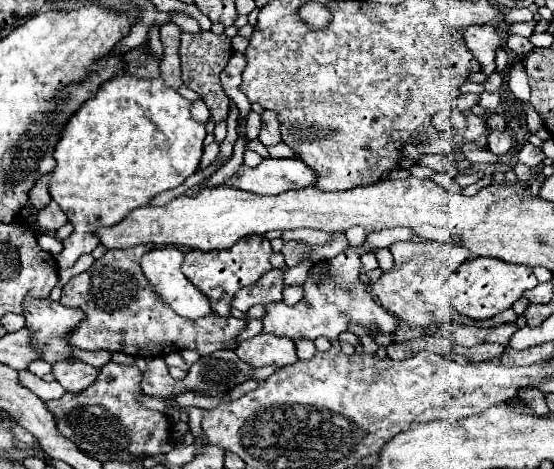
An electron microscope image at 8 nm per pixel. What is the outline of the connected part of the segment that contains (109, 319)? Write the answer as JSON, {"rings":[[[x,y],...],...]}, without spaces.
{"rings":[[[136,245],[130,249],[108,251],[102,259],[96,259],[92,267],[72,277],[64,289],[60,303],[66,307],[78,307],[86,313],[86,321],[72,333],[70,343],[86,351],[122,351],[132,357],[166,357],[172,351],[196,349],[200,355],[210,355],[226,345],[246,327],[244,319],[206,315],[200,319],[186,319],[166,307],[146,283],[140,269],[140,259],[154,245]]]}

